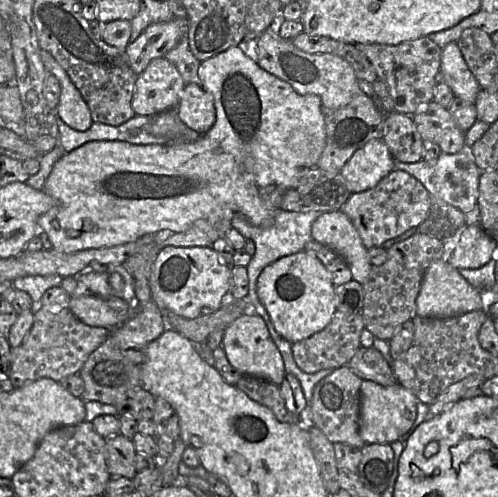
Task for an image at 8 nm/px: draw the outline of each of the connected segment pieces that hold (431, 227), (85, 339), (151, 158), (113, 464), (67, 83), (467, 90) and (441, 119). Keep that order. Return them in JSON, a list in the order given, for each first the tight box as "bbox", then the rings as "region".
[{"bbox":[416,196,466,241],"region":[[[431,196],[429,215],[416,229],[417,233],[427,234],[442,241],[464,226],[466,224],[463,212],[441,199]]]},{"bbox":[9,304,111,388],"region":[[[41,304],[35,306],[34,321],[28,335],[20,346],[11,351],[9,379],[14,388],[41,378],[58,382],[79,374],[90,354],[106,341],[111,331],[84,324],[68,308],[47,308]]]},{"bbox":[37,47,326,253],"region":[[[233,47],[212,58],[201,62],[198,69],[200,86],[212,94],[216,110],[216,121],[213,127],[205,134],[188,143],[169,144],[132,144],[119,140],[90,141],[58,159],[46,179],[44,191],[53,197],[57,204],[37,219],[39,231],[47,235],[51,249],[61,253],[116,246],[133,242],[145,235],[154,235],[162,230],[173,233],[182,233],[199,220],[207,220],[213,212],[232,210],[237,215],[244,216],[251,224],[258,227],[269,227],[273,223],[275,213],[281,209],[280,203],[283,195],[290,188],[298,185],[298,180],[307,171],[317,167],[317,163],[326,146],[326,125],[324,108],[321,99],[316,95],[300,95],[294,91],[290,84],[266,72],[241,49]]]},{"bbox":[106,434,137,479],"region":[[[118,434],[106,439],[106,465],[111,477],[133,479],[137,451],[132,439]]]},{"bbox":[40,48,93,131],"region":[[[40,48],[40,55],[48,73],[53,74],[60,83],[61,95],[55,113],[69,127],[77,131],[87,130],[93,120],[90,109],[81,93],[75,87],[65,70],[55,58],[46,50]]]},{"bbox":[440,42,481,104],"region":[[[456,42],[442,49],[440,71],[455,97],[474,104],[481,86],[469,70]]]},{"bbox":[412,101,466,154],"region":[[[431,101],[412,117],[423,140],[436,143],[442,153],[457,154],[466,146],[465,132],[448,109],[436,102]]]}]

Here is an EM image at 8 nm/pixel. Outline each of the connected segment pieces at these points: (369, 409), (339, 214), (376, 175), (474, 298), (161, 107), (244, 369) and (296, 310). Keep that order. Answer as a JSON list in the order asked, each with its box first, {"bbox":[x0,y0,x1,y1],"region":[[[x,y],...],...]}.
[{"bbox":[359,380,419,444],"region":[[[362,380],[359,433],[366,444],[391,444],[411,429],[417,417],[419,400],[408,389],[397,383],[382,386],[370,380]]]},{"bbox":[312,210,372,284],"region":[[[341,210],[323,212],[313,223],[312,239],[335,251],[348,264],[353,280],[365,284],[372,265],[368,249],[349,217]]]},{"bbox":[340,139,395,193],"region":[[[376,139],[358,149],[340,171],[340,178],[351,193],[375,187],[394,170],[395,159],[388,146]]]},{"bbox":[416,259,482,318],"region":[[[439,259],[431,263],[425,272],[416,300],[417,316],[426,318],[448,318],[474,310],[482,310],[482,291],[472,286],[446,261]]]},{"bbox":[132,58,186,116],"region":[[[165,58],[153,59],[135,84],[132,108],[138,116],[151,116],[177,107],[186,82]]]},{"bbox":[221,315,286,386],"region":[[[241,315],[225,330],[221,347],[230,364],[243,376],[252,376],[280,386],[286,376],[282,355],[275,345],[264,319],[257,315]]]},{"bbox":[257,251,337,343],"region":[[[301,251],[266,266],[257,279],[257,294],[281,337],[295,343],[322,331],[337,311],[331,274],[313,254]]]}]

